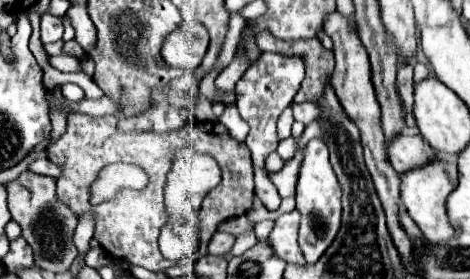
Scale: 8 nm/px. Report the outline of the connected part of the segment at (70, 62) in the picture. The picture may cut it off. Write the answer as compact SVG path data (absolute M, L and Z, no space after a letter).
M56 55L56 57L50 57L50 65L56 67L58 71L82 71L80 67L80 61L76 57L70 57L70 55Z

